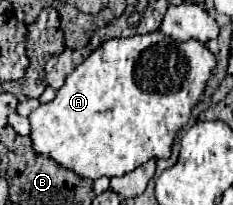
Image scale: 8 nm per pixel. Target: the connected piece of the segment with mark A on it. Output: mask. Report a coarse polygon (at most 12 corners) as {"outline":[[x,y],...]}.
{"outline":[[110,39],[32,111],[88,179],[168,159],[214,75],[196,39]]}

